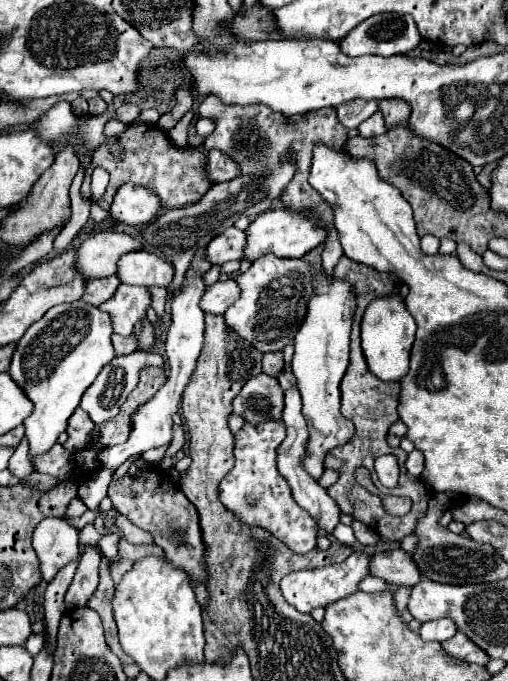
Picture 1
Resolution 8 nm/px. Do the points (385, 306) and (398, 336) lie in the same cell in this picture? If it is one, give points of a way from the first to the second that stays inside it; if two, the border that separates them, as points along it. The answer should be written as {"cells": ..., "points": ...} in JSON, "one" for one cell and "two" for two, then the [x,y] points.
{"cells":"one","points":[[393,329]]}

